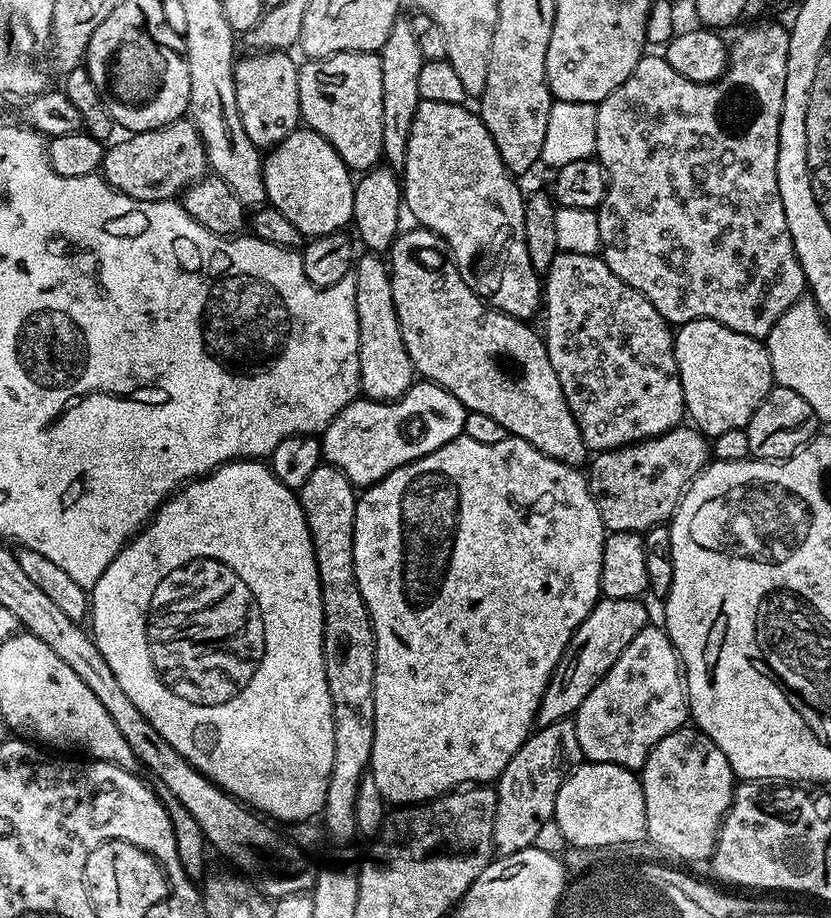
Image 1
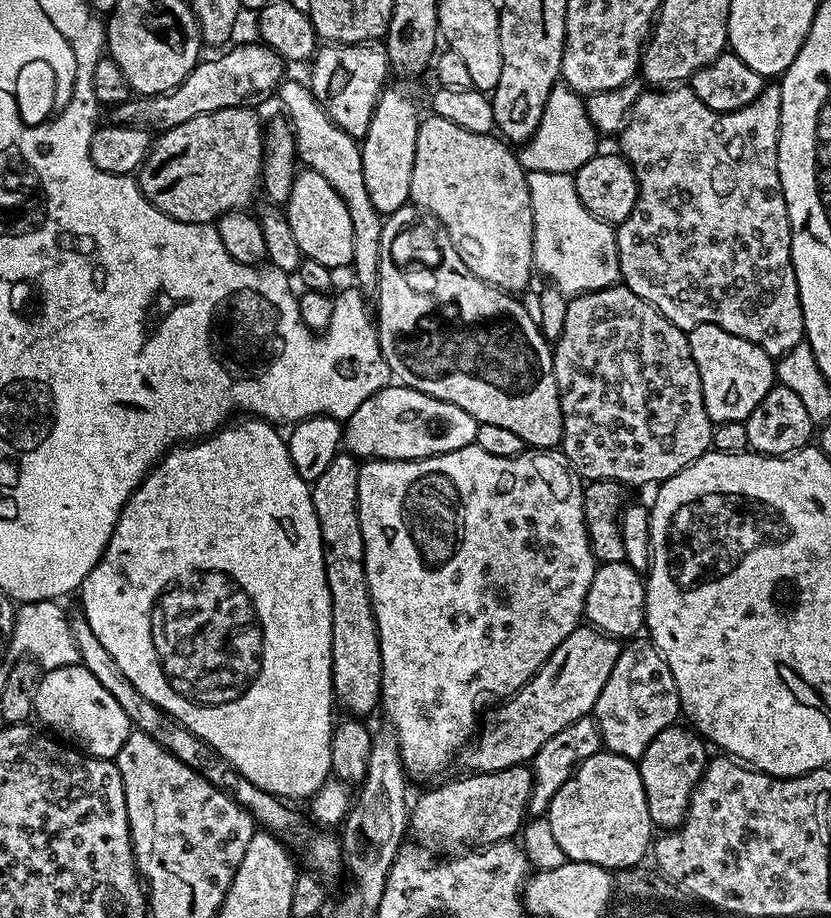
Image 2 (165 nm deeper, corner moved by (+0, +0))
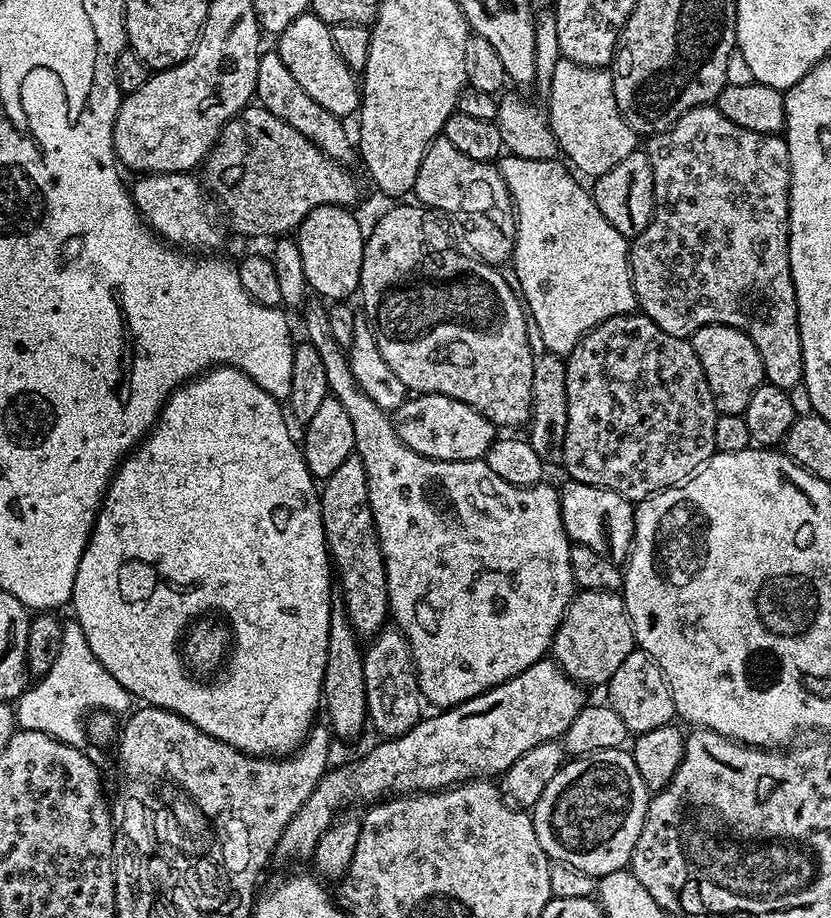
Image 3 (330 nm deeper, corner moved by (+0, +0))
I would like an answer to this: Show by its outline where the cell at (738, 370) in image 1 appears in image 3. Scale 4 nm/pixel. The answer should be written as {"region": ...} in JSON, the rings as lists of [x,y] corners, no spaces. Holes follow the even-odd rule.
{"region":[[[707,324],[690,337],[690,343],[694,354],[698,354],[698,362],[702,362],[717,413],[741,415],[750,406],[754,390],[765,383],[762,358],[752,339],[742,330],[725,324]]]}

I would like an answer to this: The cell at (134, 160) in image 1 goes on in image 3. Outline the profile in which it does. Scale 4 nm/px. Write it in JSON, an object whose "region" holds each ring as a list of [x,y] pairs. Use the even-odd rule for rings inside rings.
{"region":[[[249,106],[243,112],[239,112],[222,130],[218,142],[210,150],[210,154],[205,158],[202,165],[202,173],[204,172],[202,183],[211,195],[212,192],[216,195],[217,202],[228,211],[228,220],[232,223],[234,231],[241,232],[244,236],[272,236],[271,238],[279,238],[299,229],[300,223],[306,218],[306,214],[310,214],[310,210],[314,210],[318,206],[326,206],[327,204],[352,206],[352,203],[360,196],[360,184],[352,177],[352,170],[351,167],[339,164],[334,158],[327,156],[317,144],[310,142],[302,134],[298,134],[298,130],[294,130],[294,126],[286,126],[286,122],[282,122],[282,118],[274,118],[274,114],[270,114],[265,108]]]}

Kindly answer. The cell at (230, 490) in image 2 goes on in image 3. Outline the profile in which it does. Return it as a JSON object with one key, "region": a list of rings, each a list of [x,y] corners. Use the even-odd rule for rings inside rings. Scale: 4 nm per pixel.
{"region":[[[227,366],[210,368],[207,372],[197,376],[196,379],[180,385],[165,402],[163,410],[160,411],[160,419],[156,421],[143,443],[129,452],[121,460],[120,467],[116,469],[116,474],[108,485],[108,491],[104,494],[104,502],[100,506],[100,511],[96,513],[96,525],[92,528],[92,536],[88,539],[88,545],[82,554],[82,562],[78,562],[78,574],[74,578],[74,590],[70,601],[70,607],[76,611],[74,620],[80,624],[82,634],[86,636],[90,649],[94,650],[95,657],[137,701],[153,708],[165,708],[171,712],[176,712],[182,718],[189,720],[194,726],[198,726],[198,730],[202,730],[238,750],[247,752],[249,756],[266,756],[269,758],[283,758],[295,752],[307,740],[309,731],[314,724],[312,719],[315,718],[316,712],[318,716],[318,709],[322,704],[320,687],[324,681],[324,671],[326,670],[326,638],[330,638],[330,614],[334,603],[334,597],[332,597],[332,592],[334,596],[334,572],[330,567],[328,546],[324,542],[318,484],[310,474],[310,470],[304,461],[301,445],[298,443],[297,437],[296,440],[292,437],[292,432],[288,429],[287,423],[289,424],[289,421],[286,419],[286,412],[281,401],[274,399],[270,394],[266,394],[266,390],[262,390],[262,386],[258,386],[258,382],[254,382],[245,372],[237,368]]]}

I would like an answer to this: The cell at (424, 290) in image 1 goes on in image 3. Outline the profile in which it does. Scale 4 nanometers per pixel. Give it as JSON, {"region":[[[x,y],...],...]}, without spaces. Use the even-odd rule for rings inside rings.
{"region":[[[408,202],[397,203],[400,204],[397,208],[390,209],[373,226],[372,232],[370,228],[364,242],[364,253],[362,254],[358,296],[364,299],[365,313],[363,312],[363,315],[372,328],[374,342],[378,342],[380,356],[386,358],[386,366],[390,366],[390,370],[394,370],[394,374],[398,374],[398,378],[402,378],[402,382],[408,387],[409,393],[449,396],[458,402],[466,402],[466,406],[478,410],[478,414],[486,417],[491,424],[495,424],[497,429],[523,429],[532,416],[532,375],[534,374],[536,356],[534,351],[532,352],[533,337],[530,335],[530,320],[526,315],[525,305],[522,303],[517,289],[513,287],[510,280],[510,285],[508,285],[508,280],[500,273],[501,269],[499,267],[477,260],[475,256],[467,251],[455,252],[454,249],[448,248],[448,240],[444,237],[448,232],[448,228],[439,220],[441,217],[433,209],[423,207],[416,202],[411,202],[412,204],[404,203]]]}

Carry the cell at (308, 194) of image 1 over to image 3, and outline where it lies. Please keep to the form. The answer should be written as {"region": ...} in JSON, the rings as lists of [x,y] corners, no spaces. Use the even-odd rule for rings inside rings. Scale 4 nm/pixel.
{"region":[[[339,204],[318,206],[306,214],[298,229],[298,243],[301,250],[302,264],[305,266],[307,287],[315,295],[328,302],[344,302],[348,295],[355,293],[360,286],[360,271],[362,270],[362,254],[366,239],[365,229],[360,229],[360,224],[351,216],[347,207]]]}

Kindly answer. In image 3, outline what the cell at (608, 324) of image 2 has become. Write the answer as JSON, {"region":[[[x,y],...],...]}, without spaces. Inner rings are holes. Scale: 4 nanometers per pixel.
{"region":[[[615,316],[592,328],[581,338],[578,346],[574,346],[574,350],[566,357],[566,402],[568,421],[562,453],[564,452],[564,468],[568,471],[567,475],[595,488],[614,490],[614,494],[622,494],[622,498],[627,500],[639,502],[656,492],[664,492],[667,488],[683,484],[685,480],[695,476],[707,464],[708,459],[717,453],[714,446],[714,422],[718,413],[714,406],[714,398],[710,394],[710,386],[706,382],[706,374],[702,370],[702,362],[698,362],[698,354],[694,354],[691,343],[685,337],[666,334],[666,330],[662,330],[649,316]]]}

